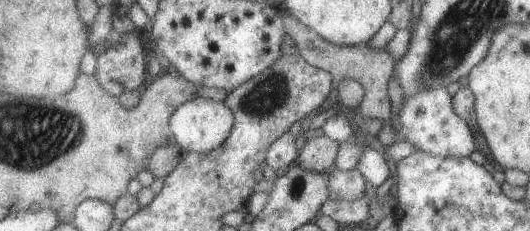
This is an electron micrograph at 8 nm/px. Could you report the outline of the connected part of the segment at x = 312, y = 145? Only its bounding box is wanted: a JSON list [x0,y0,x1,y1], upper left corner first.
[297,136,339,173]

